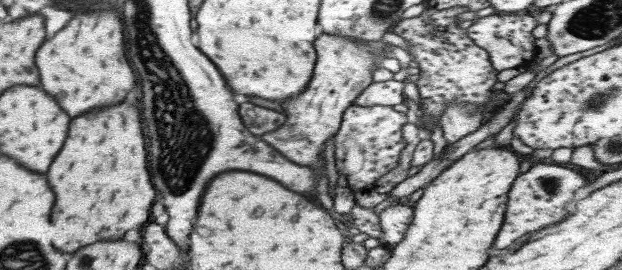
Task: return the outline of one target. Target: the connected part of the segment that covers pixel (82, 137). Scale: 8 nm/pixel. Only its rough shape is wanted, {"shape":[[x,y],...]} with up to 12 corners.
{"shape":[[137,108],[73,118],[47,170],[51,246],[149,218]]}

